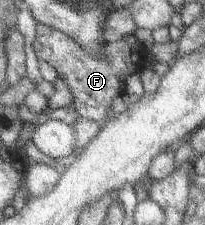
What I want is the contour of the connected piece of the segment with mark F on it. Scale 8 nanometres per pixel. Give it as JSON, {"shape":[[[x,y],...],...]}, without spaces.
{"shape":[[[37,22],[36,36],[33,46],[37,57],[54,66],[59,76],[70,86],[74,92],[77,114],[98,121],[101,126],[106,124],[107,112],[111,110],[115,98],[126,94],[127,78],[135,73],[141,74],[149,62],[149,49],[135,35],[106,44],[101,59],[91,56],[75,37],[48,24]]]}

